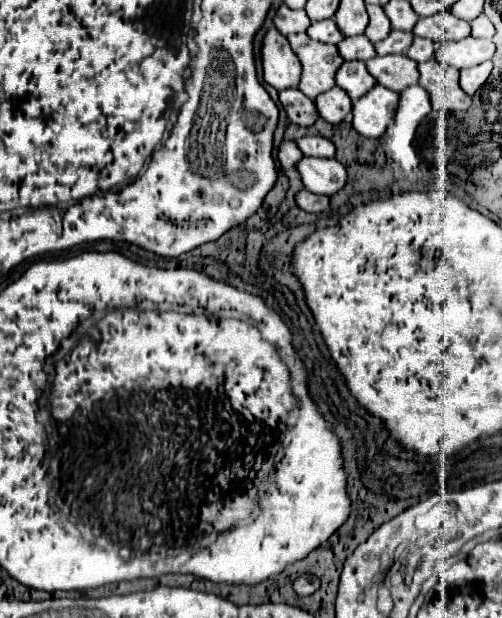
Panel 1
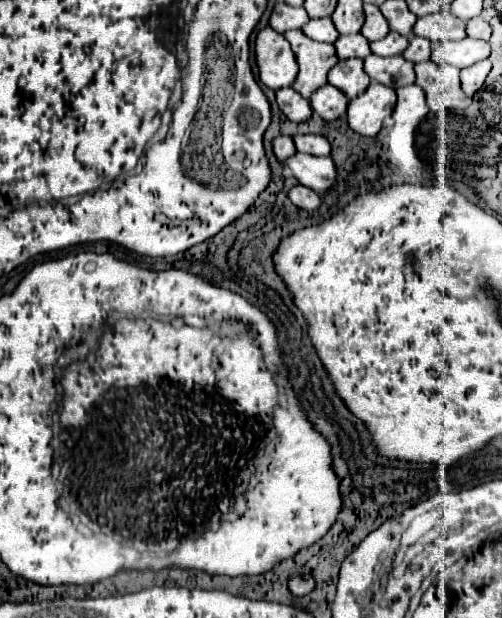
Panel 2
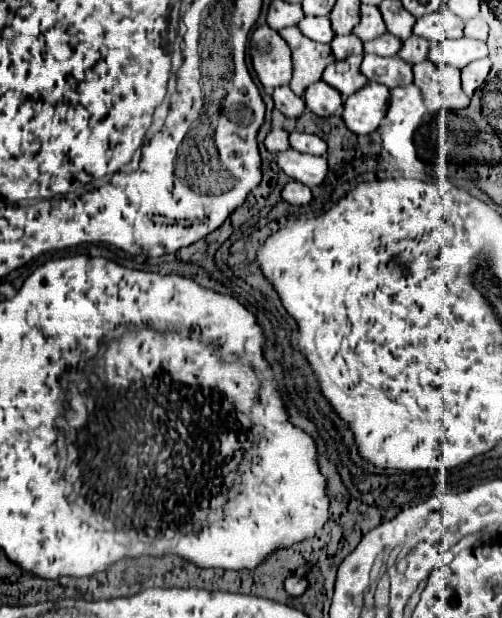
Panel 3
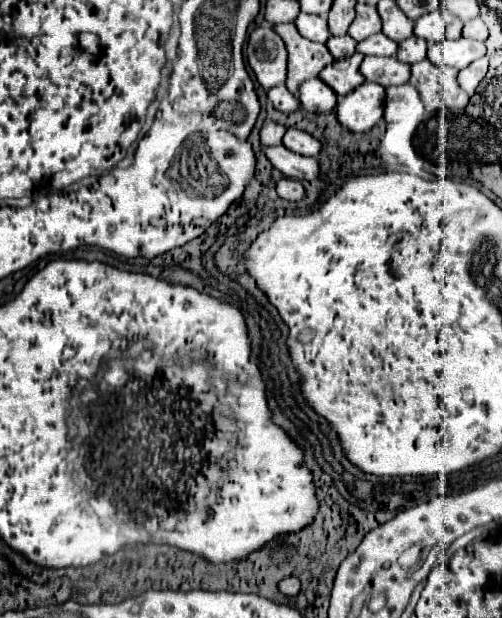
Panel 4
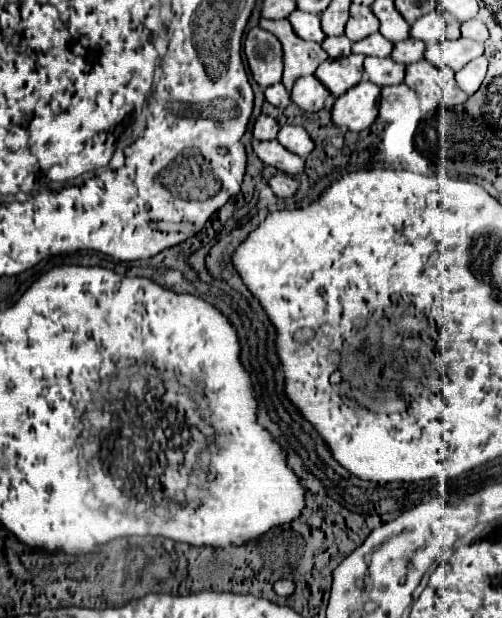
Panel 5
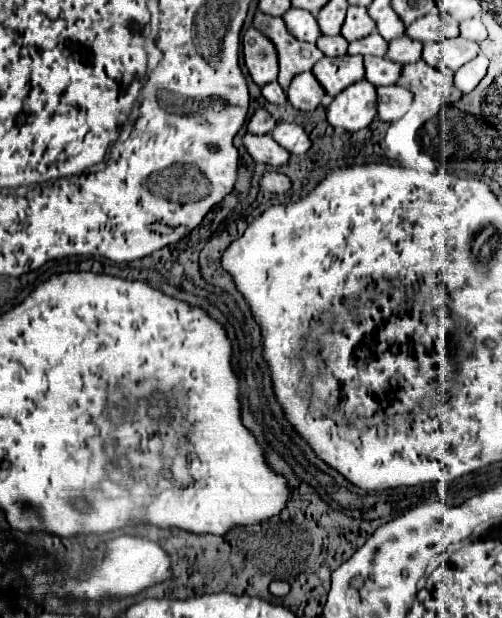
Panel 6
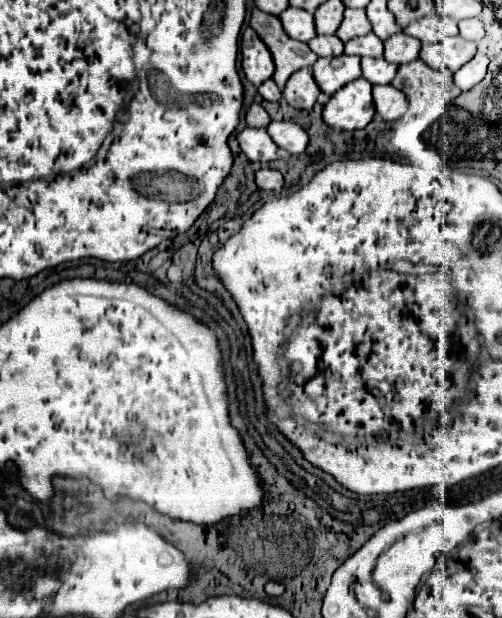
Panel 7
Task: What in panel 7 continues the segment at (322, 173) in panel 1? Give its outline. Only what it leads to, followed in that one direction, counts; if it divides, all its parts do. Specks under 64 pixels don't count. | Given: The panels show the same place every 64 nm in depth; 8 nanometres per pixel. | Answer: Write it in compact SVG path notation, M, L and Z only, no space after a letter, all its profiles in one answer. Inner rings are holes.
M244 128L238 132L238 144L250 162L270 162L278 158L278 146L268 136L266 128Z

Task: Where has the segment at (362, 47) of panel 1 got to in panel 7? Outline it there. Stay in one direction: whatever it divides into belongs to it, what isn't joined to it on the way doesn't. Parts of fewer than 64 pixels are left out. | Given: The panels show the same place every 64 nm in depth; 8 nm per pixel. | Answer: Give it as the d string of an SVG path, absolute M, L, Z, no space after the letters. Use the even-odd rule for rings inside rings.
M314 36L308 46L318 56L340 56L344 52L344 42L338 36Z

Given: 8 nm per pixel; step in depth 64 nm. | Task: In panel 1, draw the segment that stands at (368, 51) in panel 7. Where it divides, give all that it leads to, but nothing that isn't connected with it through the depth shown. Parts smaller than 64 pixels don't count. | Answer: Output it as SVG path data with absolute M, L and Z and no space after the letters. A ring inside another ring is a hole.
M392 30L384 40L376 42L374 48L376 48L376 54L380 54L380 56L386 56L386 54L404 54L406 48L412 44L412 40L414 40L412 34Z

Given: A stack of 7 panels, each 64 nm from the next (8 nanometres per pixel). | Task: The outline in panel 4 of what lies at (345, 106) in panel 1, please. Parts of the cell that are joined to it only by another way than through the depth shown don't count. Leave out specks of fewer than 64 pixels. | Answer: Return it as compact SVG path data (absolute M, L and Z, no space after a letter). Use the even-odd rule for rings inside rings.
M310 78L300 84L298 102L308 112L332 112L336 108L336 94L320 78Z

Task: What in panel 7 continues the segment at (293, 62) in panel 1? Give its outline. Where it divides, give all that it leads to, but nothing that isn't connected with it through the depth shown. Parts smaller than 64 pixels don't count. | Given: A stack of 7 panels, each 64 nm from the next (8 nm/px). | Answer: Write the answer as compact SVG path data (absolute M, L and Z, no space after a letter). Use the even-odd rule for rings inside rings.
M246 28L242 32L240 50L242 50L242 70L254 86L260 86L264 80L272 76L274 72L272 56L252 28Z

